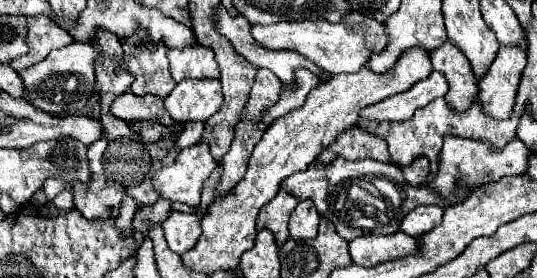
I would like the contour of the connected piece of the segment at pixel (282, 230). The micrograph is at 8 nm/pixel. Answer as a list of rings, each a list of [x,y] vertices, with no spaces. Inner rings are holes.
[[[281,189],[275,195],[275,199],[271,199],[267,205],[261,207],[259,217],[257,217],[257,231],[269,229],[275,235],[277,245],[283,245],[289,239],[287,221],[289,221],[289,215],[297,203],[299,201],[293,195],[289,195],[287,191]]]

